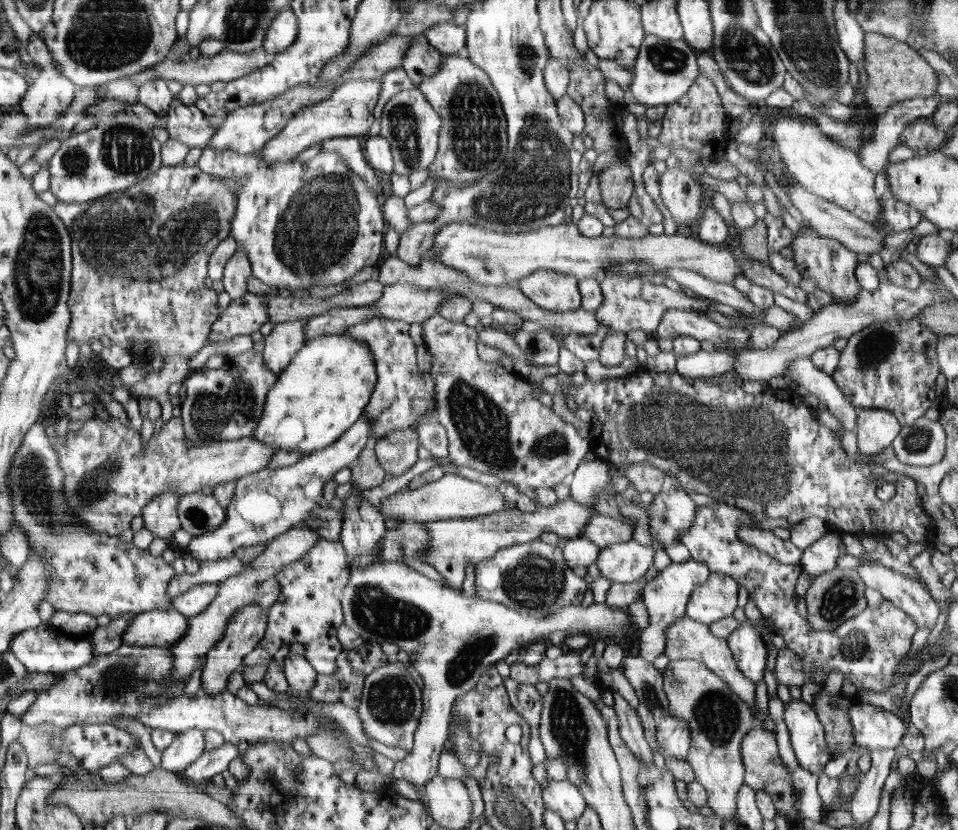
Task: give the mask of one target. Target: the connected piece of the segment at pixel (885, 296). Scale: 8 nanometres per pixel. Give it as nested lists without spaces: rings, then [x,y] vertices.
[[[883,280],[874,291],[860,290],[860,295],[848,305],[832,303],[818,309],[809,320],[799,322],[793,329],[782,333],[770,348],[741,351],[731,372],[739,374],[743,382],[759,380],[763,384],[769,383],[771,379],[783,376],[793,360],[811,358],[814,352],[833,345],[838,338],[848,339],[860,329],[881,324],[885,320],[910,320],[918,316],[924,307],[936,302],[936,286],[932,282],[921,282],[916,290],[910,290]]]

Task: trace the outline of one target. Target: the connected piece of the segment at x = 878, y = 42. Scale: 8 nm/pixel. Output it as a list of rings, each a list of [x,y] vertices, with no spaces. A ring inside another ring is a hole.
[[[865,33],[865,68],[868,74],[866,90],[860,94],[871,110],[879,116],[884,114],[893,104],[910,100],[916,97],[929,97],[937,92],[937,74],[930,63],[907,42],[899,41],[894,37]]]

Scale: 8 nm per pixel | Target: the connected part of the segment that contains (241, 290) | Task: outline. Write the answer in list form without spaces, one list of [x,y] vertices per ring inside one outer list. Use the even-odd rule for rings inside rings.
[[[238,251],[226,262],[222,276],[224,291],[231,299],[247,295],[247,282],[251,274],[251,261],[244,251]]]

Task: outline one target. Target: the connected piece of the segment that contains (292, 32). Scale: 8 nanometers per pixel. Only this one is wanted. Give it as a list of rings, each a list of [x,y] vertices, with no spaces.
[[[284,10],[276,15],[269,25],[263,40],[263,48],[270,56],[281,53],[296,40],[299,31],[299,20],[293,10]]]

